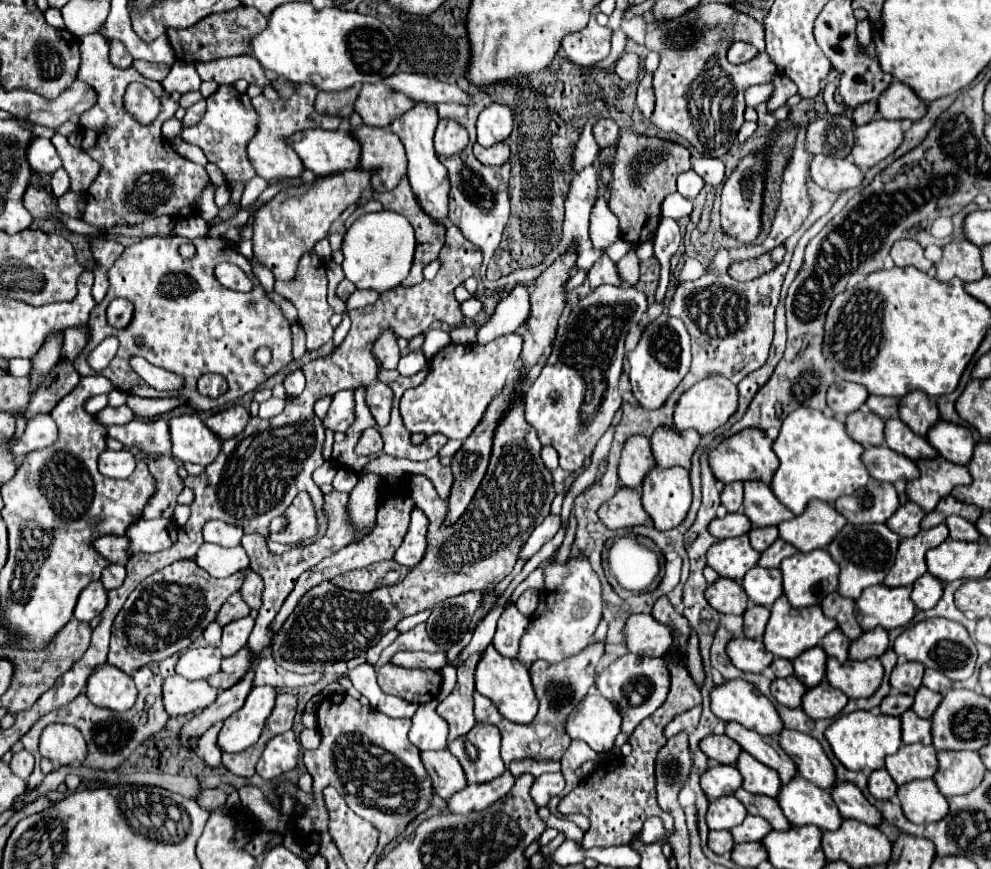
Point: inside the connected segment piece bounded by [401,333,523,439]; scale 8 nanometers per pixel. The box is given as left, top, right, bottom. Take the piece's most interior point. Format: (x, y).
(463, 380)

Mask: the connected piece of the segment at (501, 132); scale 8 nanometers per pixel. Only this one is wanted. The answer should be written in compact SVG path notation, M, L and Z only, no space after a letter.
M493 103L483 109L477 119L477 143L491 147L493 143L505 141L513 129L513 115L509 107Z

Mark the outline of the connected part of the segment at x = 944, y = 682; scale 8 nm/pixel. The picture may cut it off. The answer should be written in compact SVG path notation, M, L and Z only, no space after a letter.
M925 669L925 677L923 677L923 685L941 693L945 687L951 687L951 681L941 673L941 671L935 671L935 669Z

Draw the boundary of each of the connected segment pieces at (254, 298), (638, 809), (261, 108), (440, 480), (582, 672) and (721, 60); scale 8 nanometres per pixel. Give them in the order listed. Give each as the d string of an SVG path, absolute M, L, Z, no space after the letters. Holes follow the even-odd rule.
M143 237L137 243L125 247L109 271L111 285L105 299L91 311L89 345L85 345L81 355L75 359L75 365L81 375L93 375L93 369L89 369L85 361L87 355L105 337L115 335L119 339L117 355L101 371L101 375L105 375L115 389L139 397L169 397L169 393L149 387L131 369L127 359L131 355L139 355L157 367L185 375L185 387L179 391L181 397L185 397L187 405L195 411L211 411L241 399L249 391L255 391L281 367L289 365L293 361L291 331L289 321L281 315L277 305L267 299L265 289L251 273L251 263L235 249L231 241L223 237L197 237L193 239L197 255L191 261L185 261L177 253L183 241L183 237ZM223 261L241 267L243 273L251 279L253 291L239 293L223 287L215 277L215 267ZM115 297L129 299L135 305L135 321L131 321L127 329L113 329L105 319L105 309ZM249 303L255 303L255 307L251 309ZM137 339L143 343L137 345ZM261 345L271 349L271 361L265 367L259 367L253 361L253 353ZM205 373L223 375L229 383L227 393L219 399L199 395L197 379Z
M659 597L655 601L655 607L653 607L653 613L651 613L657 621L661 623L667 623L671 629L673 629L673 635L675 635L675 647L673 651L667 655L663 655L665 659L665 665L669 669L669 679L671 679L671 689L669 689L669 695L665 699L665 703L649 717L645 719L635 731L633 735L629 737L629 745L633 747L631 755L627 757L617 757L617 759L609 759L599 763L593 773L589 777L585 777L579 787L575 787L569 795L565 795L561 801L559 801L559 811L561 813L571 813L571 811L577 811L577 813L583 813L589 817L591 821L591 827L589 831L585 833L583 837L583 847L611 847L611 845L625 845L625 841L631 841L635 833L641 831L643 823L647 817L651 815L657 815L661 817L663 825L666 829L671 830L674 827L673 817L669 813L665 813L659 805L657 805L657 799L655 799L655 759L657 759L657 753L659 749L667 743L663 731L667 727L667 723L671 719L675 719L677 715L701 705L701 693L699 693L699 687L697 683L693 681L691 673L687 671L685 667L685 647L687 647L687 639L691 635L691 629L689 629L689 623L683 615L679 615L667 597Z
M299 83L297 91L293 93L291 99L283 101L275 101L271 103L269 99L265 99L263 95L251 99L255 111L257 111L257 131L253 135L253 139L247 145L247 157L249 163L253 165L255 173L263 179L277 179L277 177L297 177L303 171L301 159L297 157L297 153L285 143L285 137L289 137L295 131L303 131L303 129L313 129L313 127L321 127L321 129L339 129L343 119L337 115L319 115L313 107L315 103L315 95L317 89L311 87L309 83Z
M379 455L377 459L373 459L373 461L369 463L369 467L367 467L365 471L373 471L373 473L377 473L377 475L381 477L381 503L379 503L379 523L377 523L377 527L373 529L373 533L369 533L369 535L367 535L363 541L359 541L357 545L349 545L347 549L341 549L341 551L329 555L329 559L323 559L321 563L317 563L315 567L311 567L309 571L305 571L305 573L297 579L295 589L289 593L289 597L285 599L285 603L283 603L283 607L279 609L277 617L275 617L273 623L269 625L271 635L275 635L277 629L281 629L281 625L285 623L285 619L287 619L287 617L293 613L293 609L297 607L299 599L301 599L307 591L311 591L315 585L319 585L321 581L325 581L325 579L329 581L329 579L333 579L333 577L337 577L337 575L343 575L343 573L347 573L347 571L367 567L367 565L371 565L371 563L375 563L375 561L393 559L393 555L395 555L395 551L399 549L403 537L407 535L409 511L415 507L413 499L411 499L409 493L407 493L407 477L409 477L411 473L421 473L421 475L429 477L431 483L435 485L439 497L441 497L443 501L447 501L447 497L449 497L449 487L451 487L451 483L453 483L453 473L449 471L449 467L441 467L439 457L433 457L433 459L429 459L429 461L419 461L419 463L417 463L417 461L409 461L409 459L389 459L389 455Z
M591 643L581 653L569 659L563 659L561 663L545 663L545 661L533 663L529 673L531 673L535 695L539 699L539 711L537 711L537 717L527 725L513 723L499 715L491 699L487 699L475 690L473 698L476 722L499 727L502 735L501 757L505 765L511 763L513 759L525 759L525 757L551 759L551 761L561 759L561 755L571 743L569 735L565 735L565 719L569 711L573 711L579 699L585 697L589 687L595 683L595 667L601 657L603 657L603 643Z
M723 3L699 5L695 13L687 13L687 19L703 27L703 33L697 37L693 47L685 51L675 51L667 39L663 41L661 61L653 73L657 103L651 121L661 131L677 133L687 139L701 155L723 157L729 153L745 121L745 89L753 83L769 83L775 77L775 67L765 55L765 31L763 23L757 19ZM733 41L753 41L761 55L745 65L733 65L727 61L727 47L731 47Z

